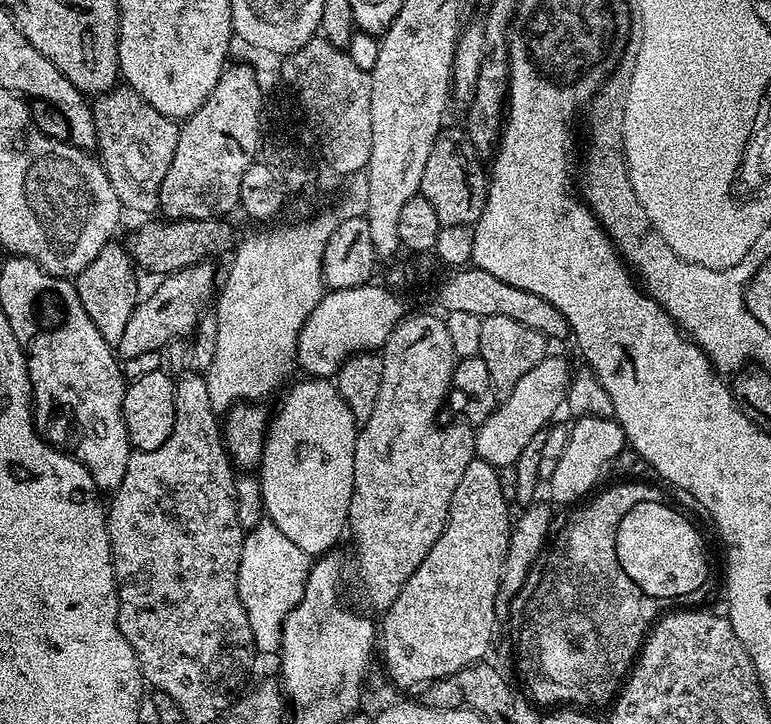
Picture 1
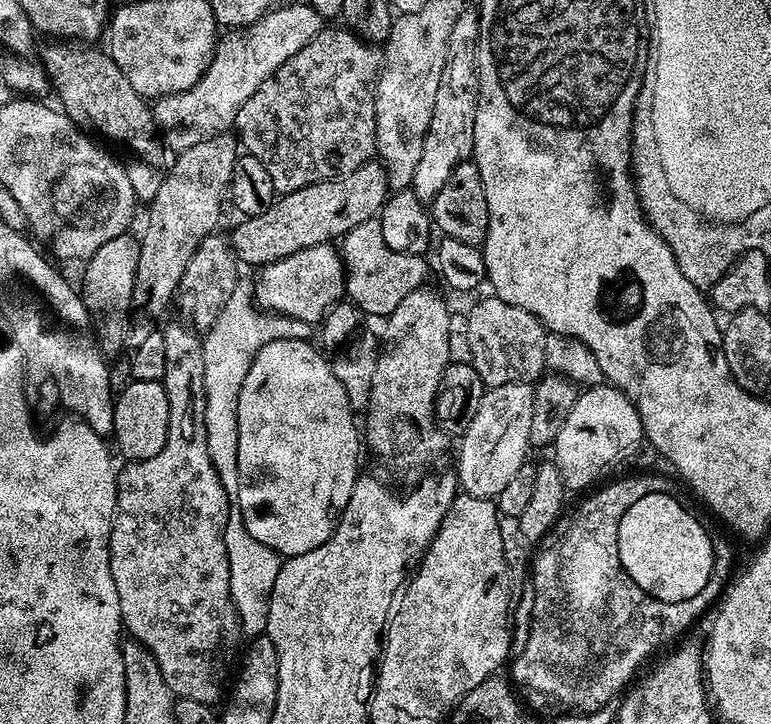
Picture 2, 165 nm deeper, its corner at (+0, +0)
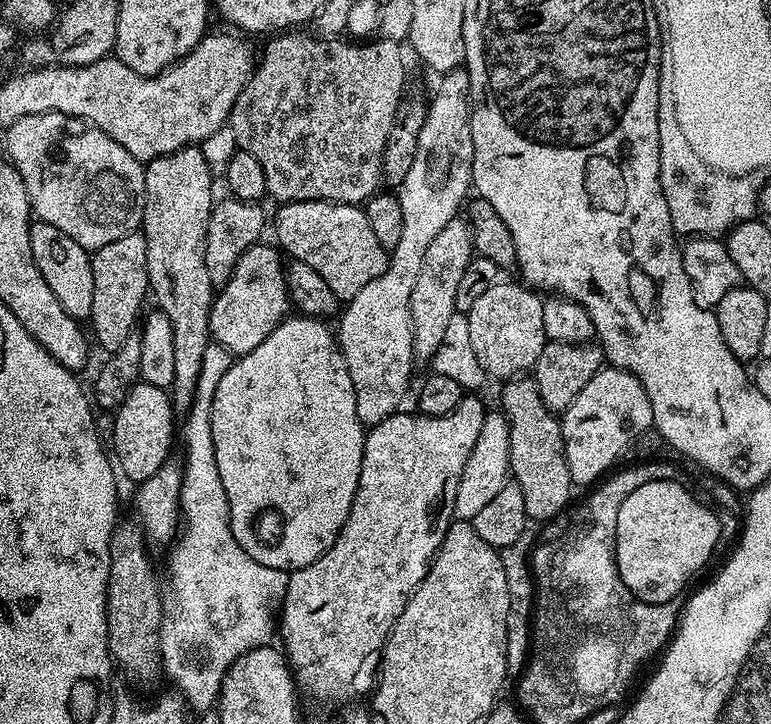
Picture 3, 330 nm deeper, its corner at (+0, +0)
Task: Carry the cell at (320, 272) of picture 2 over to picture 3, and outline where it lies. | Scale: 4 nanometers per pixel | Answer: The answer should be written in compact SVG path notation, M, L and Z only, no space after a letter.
M264 243L252 244L240 255L228 281L219 285L212 301L211 339L236 358L259 346L290 312L285 261L280 261L281 253L271 243Z

